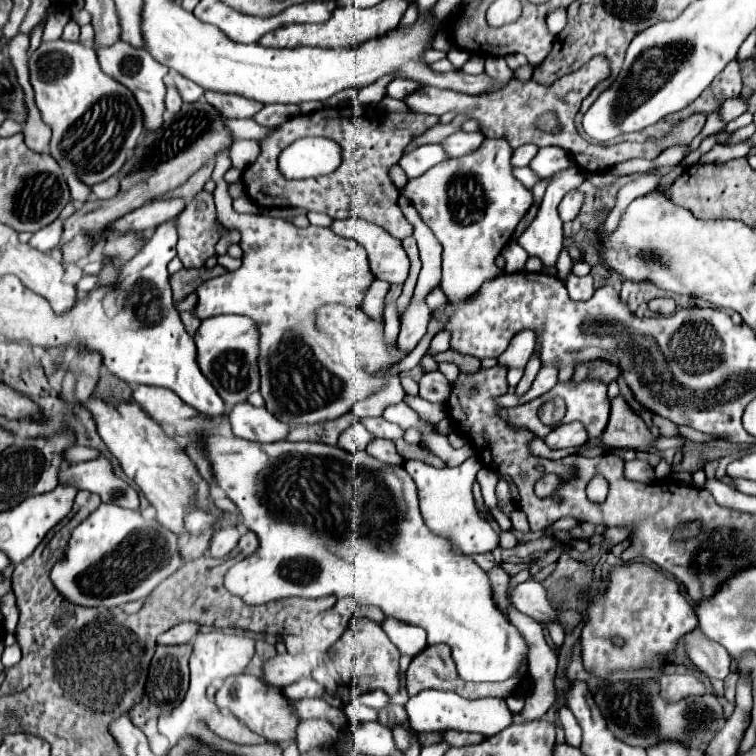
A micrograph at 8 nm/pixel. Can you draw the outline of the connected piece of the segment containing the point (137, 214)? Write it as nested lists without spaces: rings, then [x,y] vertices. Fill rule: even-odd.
[[[171,197],[171,199],[153,199],[145,203],[143,207],[127,213],[121,221],[113,223],[113,229],[117,231],[143,231],[143,229],[155,229],[163,221],[169,221],[177,217],[186,207],[184,199]]]

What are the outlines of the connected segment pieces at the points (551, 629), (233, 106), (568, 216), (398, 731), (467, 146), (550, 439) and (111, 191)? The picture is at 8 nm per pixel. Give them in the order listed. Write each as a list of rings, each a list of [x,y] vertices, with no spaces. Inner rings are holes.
[[[548,623],[546,628],[552,638],[553,643],[561,648],[564,645],[565,633],[563,628],[558,623]]]
[[[205,91],[205,99],[223,113],[223,117],[229,119],[245,119],[245,117],[253,117],[263,105],[241,97],[241,95],[231,95],[231,93],[217,93],[217,91]]]
[[[573,191],[573,193],[567,193],[563,197],[563,201],[559,203],[559,217],[561,221],[571,221],[575,219],[575,215],[579,213],[583,205],[583,193],[581,191]]]
[[[399,725],[399,727],[393,729],[393,739],[395,739],[395,745],[397,745],[397,749],[401,753],[405,753],[411,747],[411,739],[419,741],[419,737],[421,737],[421,733],[411,733],[403,725]]]
[[[457,131],[441,141],[441,147],[449,157],[463,157],[465,153],[475,151],[483,143],[485,135],[483,133],[467,133],[467,131]]]
[[[577,421],[577,423],[567,423],[567,425],[557,425],[547,437],[545,443],[551,449],[569,449],[569,447],[579,447],[587,441],[587,433],[585,427]]]
[[[113,175],[107,181],[103,181],[103,183],[97,183],[97,185],[93,185],[91,189],[93,189],[93,193],[97,195],[97,199],[111,199],[117,195],[120,189],[120,179],[122,175]]]

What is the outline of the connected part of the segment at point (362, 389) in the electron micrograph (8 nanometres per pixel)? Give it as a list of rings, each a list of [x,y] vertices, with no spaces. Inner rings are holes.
[[[227,149],[215,157],[215,167],[211,178],[216,183],[213,192],[217,217],[225,227],[237,229],[241,233],[243,265],[227,275],[221,275],[199,285],[197,295],[197,317],[207,319],[223,313],[249,315],[257,321],[261,329],[261,395],[265,407],[285,421],[287,425],[309,425],[319,421],[337,419],[351,411],[351,407],[375,395],[391,375],[411,371],[421,361],[429,348],[432,338],[440,332],[453,306],[445,313],[433,312],[427,332],[419,341],[413,353],[405,357],[397,367],[387,369],[383,375],[365,373],[359,367],[345,367],[337,357],[331,341],[315,329],[313,313],[317,305],[343,303],[349,307],[361,307],[363,293],[373,281],[373,273],[367,263],[367,253],[345,237],[337,237],[331,229],[295,227],[285,219],[261,215],[261,213],[237,213],[229,197],[228,183],[223,179],[225,171],[231,167]]]

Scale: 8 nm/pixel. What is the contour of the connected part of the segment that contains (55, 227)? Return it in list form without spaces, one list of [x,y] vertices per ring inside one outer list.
[[[57,219],[57,221],[53,221],[51,225],[43,227],[41,231],[33,233],[29,245],[31,245],[33,249],[41,251],[41,253],[51,253],[51,249],[61,241],[61,229],[63,229],[63,225],[61,225],[61,221]]]

